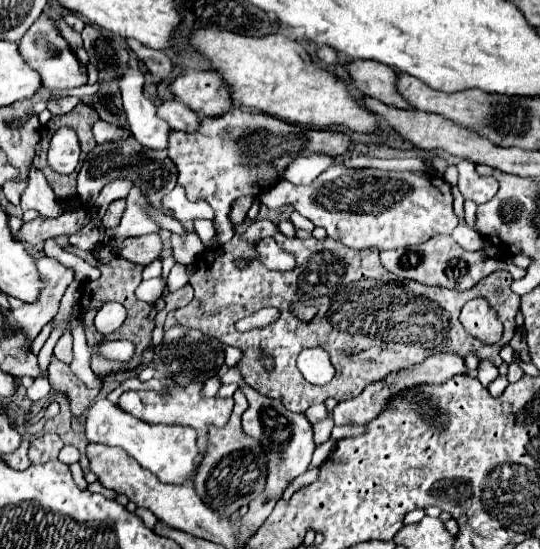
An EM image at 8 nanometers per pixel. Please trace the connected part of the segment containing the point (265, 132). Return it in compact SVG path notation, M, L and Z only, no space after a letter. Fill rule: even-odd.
M235 108L223 114L223 118L203 116L203 130L199 134L173 132L169 138L169 158L177 164L179 184L187 190L187 196L207 198L211 208L215 210L215 246L221 246L235 234L229 212L231 204L239 196L259 196L263 190L271 190L271 186L275 186L279 178L279 172L295 156L327 154L337 158L343 156L349 146L351 140L343 132L311 130L307 126L287 124L269 114Z

